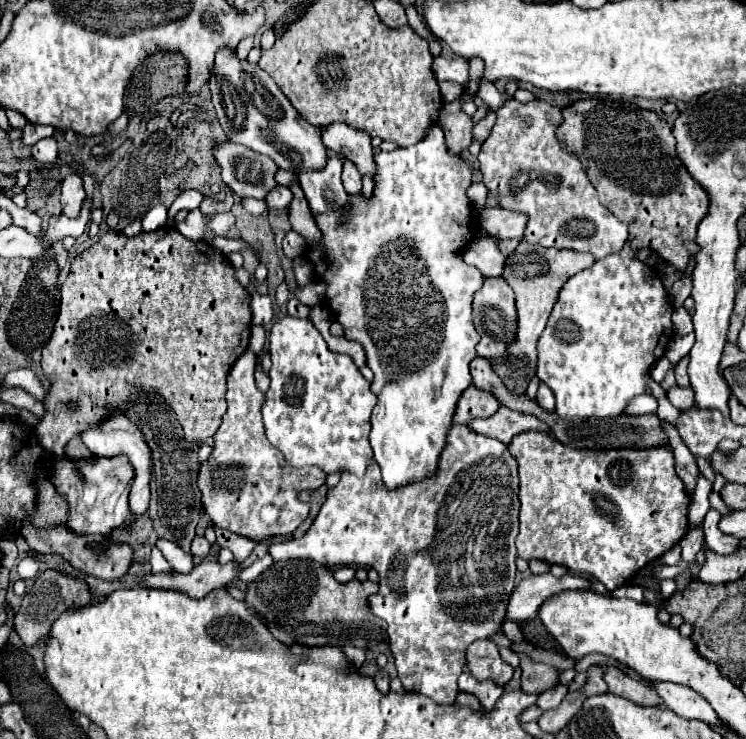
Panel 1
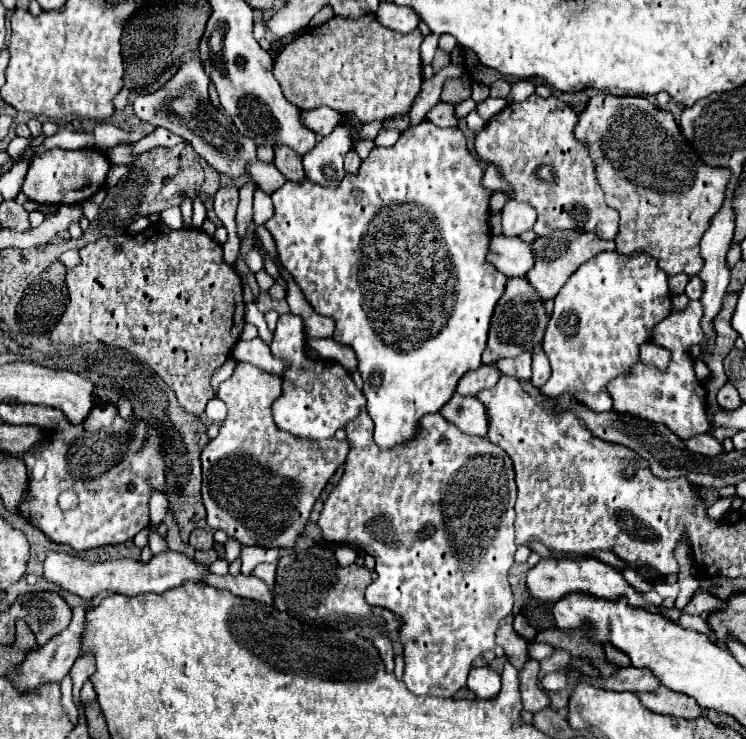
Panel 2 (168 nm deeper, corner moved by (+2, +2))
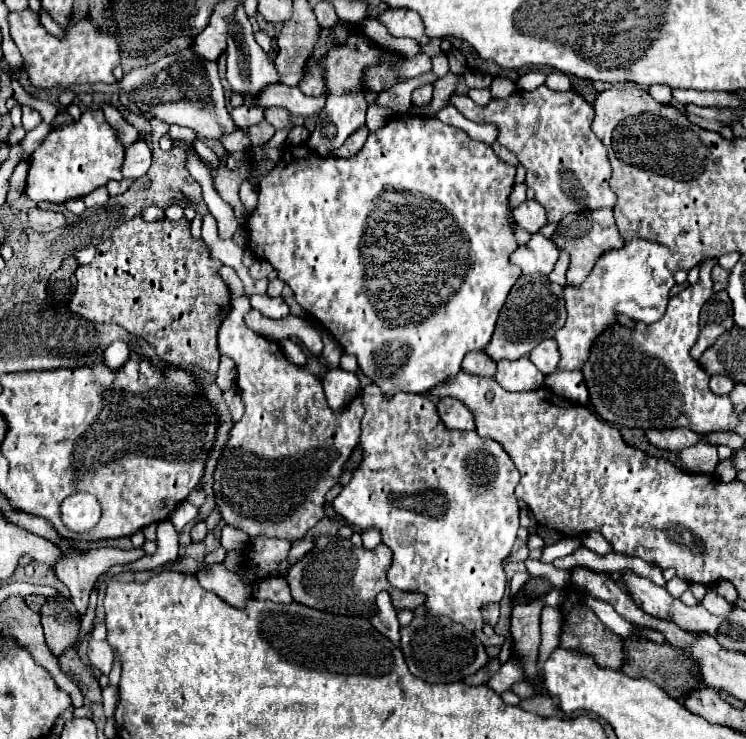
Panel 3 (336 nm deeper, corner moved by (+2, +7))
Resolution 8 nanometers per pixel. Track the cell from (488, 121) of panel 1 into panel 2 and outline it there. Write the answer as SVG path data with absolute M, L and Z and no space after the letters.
M488 97L488 99L484 99L482 103L478 103L478 113L480 113L480 117L484 119L484 121L488 121L492 115L496 115L496 113L500 113L504 107L506 107L506 99L502 99L502 97Z

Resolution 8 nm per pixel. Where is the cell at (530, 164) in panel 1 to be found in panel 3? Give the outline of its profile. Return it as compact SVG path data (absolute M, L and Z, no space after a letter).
M538 86L532 92L516 90L512 96L502 100L492 100L488 106L476 106L468 96L452 94L450 104L454 104L468 120L476 124L494 124L498 128L496 142L508 148L520 164L526 168L526 186L534 190L534 200L546 208L548 222L558 222L566 214L570 214L570 202L578 204L582 210L598 210L616 206L616 194L610 190L610 162L606 156L606 148L592 134L590 124L594 118L592 106L576 92L554 92L546 86Z

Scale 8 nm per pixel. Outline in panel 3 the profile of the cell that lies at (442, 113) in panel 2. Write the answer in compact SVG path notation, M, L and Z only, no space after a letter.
M424 84L412 94L414 106L426 106L426 104L430 104L430 100L432 100L432 84Z

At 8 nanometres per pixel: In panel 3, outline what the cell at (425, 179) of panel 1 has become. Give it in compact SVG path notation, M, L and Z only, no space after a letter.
M400 114L390 118L382 130L370 134L364 148L354 158L322 160L306 146L298 146L298 160L294 158L290 164L276 164L260 182L258 208L250 214L246 224L250 232L248 246L252 248L254 256L264 258L274 266L278 278L292 288L298 304L340 342L344 352L356 356L360 370L382 390L384 398L392 398L398 392L428 394L434 386L452 380L460 372L460 364L466 354L482 352L486 348L492 338L498 312L504 306L510 288L522 274L522 270L508 260L512 250L516 250L516 240L508 226L508 196L512 192L514 174L514 166L498 160L488 144L474 142L464 130L448 126L438 118Z

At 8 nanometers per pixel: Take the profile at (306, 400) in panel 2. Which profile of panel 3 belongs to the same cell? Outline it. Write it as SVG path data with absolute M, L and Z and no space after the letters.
M250 296L250 304L252 308L260 310L264 316L268 318L286 318L290 312L288 312L288 306L282 298L270 298L270 296Z

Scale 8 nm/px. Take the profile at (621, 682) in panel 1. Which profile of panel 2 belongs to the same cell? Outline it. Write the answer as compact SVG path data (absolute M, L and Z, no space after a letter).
M660 685L652 693L640 693L640 701L646 707L650 707L652 711L672 715L672 717L694 719L694 717L702 717L706 711L704 707L698 707L698 703L694 703L692 697L680 695L680 693L664 687L664 685Z

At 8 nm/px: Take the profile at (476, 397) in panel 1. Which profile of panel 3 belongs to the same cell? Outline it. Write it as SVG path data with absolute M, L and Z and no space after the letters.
M484 352L468 354L468 358L464 358L464 362L462 362L462 370L468 374L476 374L476 376L494 376L496 362L492 358L488 358Z

